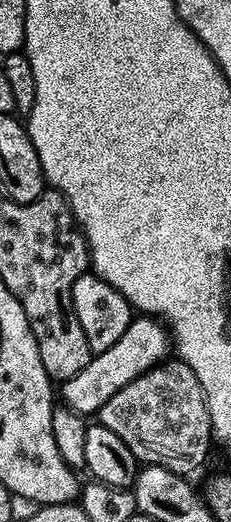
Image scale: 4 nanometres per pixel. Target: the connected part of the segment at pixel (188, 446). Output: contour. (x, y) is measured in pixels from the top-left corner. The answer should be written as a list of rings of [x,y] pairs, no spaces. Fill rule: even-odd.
[[[168,358],[155,368],[150,368],[145,374],[133,378],[105,406],[101,406],[97,413],[98,423],[104,424],[129,450],[133,450],[136,461],[140,465],[156,464],[165,466],[165,470],[173,470],[179,476],[190,477],[207,460],[213,445],[211,431],[211,415],[205,394],[201,390],[201,382],[197,382],[197,374],[183,360]]]

